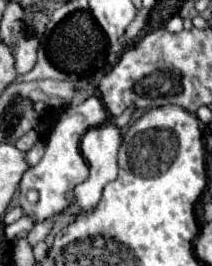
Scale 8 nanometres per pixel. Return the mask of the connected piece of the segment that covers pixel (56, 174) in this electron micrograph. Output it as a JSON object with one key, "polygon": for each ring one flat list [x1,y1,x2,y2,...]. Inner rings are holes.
{"polygon":[[89,96,87,100,83,100,77,106,69,106,65,108,55,124,49,130,47,136,47,150,43,154,43,158,39,160,39,164,31,166,21,180,21,194,19,194,19,204,23,208,23,212,33,220,33,224,49,220,57,214,61,214,65,208,69,208,75,202,75,194,73,188,81,182,87,180,87,164,79,152,79,140,83,136,83,132,87,132,87,128,99,126,103,124,103,120,107,120,107,110,103,108,103,102,97,96]]}

